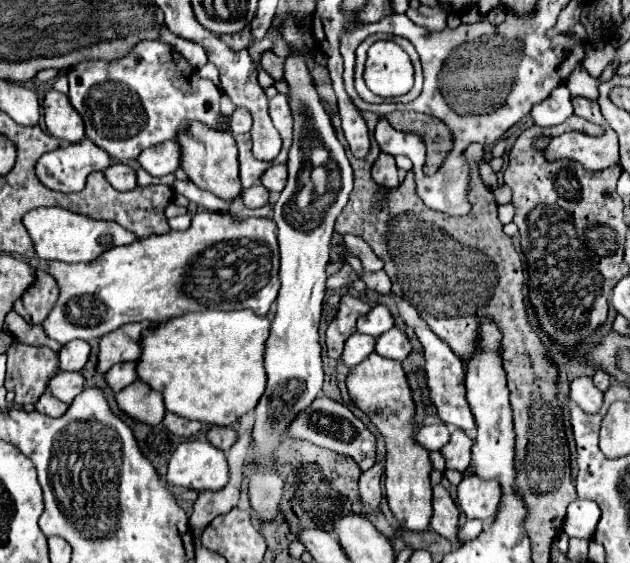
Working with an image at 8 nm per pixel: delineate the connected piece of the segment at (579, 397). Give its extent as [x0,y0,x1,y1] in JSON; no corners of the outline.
[570,376,602,412]

